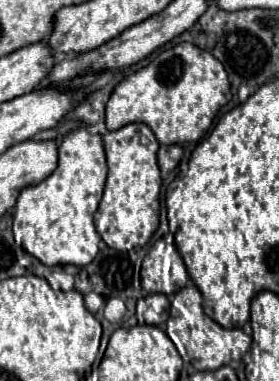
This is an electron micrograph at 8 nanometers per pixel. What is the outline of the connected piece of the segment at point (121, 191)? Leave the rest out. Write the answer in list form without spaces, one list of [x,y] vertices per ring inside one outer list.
[[[128,124],[120,130],[106,132],[102,140],[108,160],[108,180],[98,212],[94,214],[96,230],[102,240],[114,250],[122,252],[142,248],[158,228],[162,186],[160,168],[156,162],[158,140],[146,124]]]

